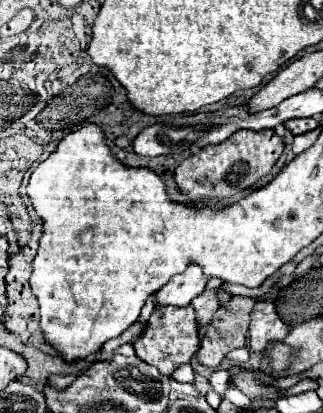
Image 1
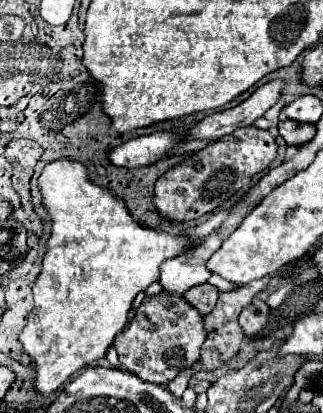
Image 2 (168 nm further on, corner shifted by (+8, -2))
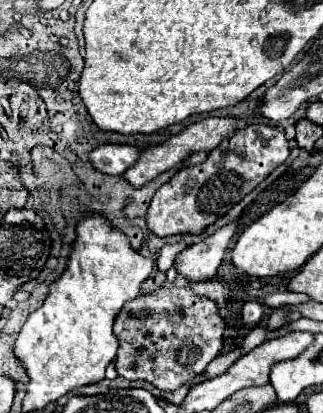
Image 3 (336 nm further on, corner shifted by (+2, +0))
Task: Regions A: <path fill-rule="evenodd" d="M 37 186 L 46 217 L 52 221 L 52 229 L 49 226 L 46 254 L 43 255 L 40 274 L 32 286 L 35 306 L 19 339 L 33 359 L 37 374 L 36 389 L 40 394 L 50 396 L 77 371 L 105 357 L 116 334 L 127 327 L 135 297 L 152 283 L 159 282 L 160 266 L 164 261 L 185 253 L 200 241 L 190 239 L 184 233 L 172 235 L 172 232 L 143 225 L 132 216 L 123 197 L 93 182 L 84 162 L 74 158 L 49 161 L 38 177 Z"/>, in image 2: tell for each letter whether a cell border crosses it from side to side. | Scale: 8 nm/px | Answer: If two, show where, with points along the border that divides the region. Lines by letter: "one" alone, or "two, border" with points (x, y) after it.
A: one

